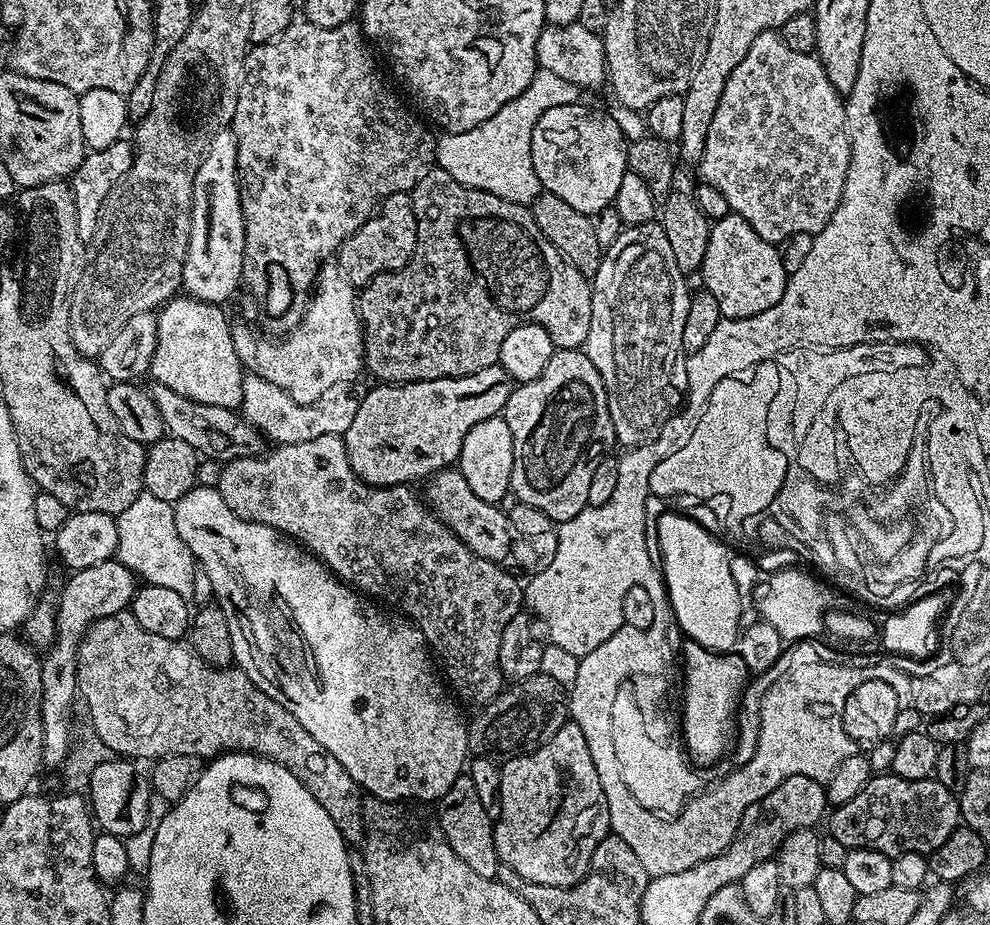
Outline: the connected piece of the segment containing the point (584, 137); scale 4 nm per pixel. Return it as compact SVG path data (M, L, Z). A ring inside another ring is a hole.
M584 102L563 104L546 110L534 126L534 134L530 138L530 156L534 158L534 174L538 174L541 189L553 192L562 198L562 202L590 217L595 217L615 201L624 173L629 171L628 144L622 130L607 111L604 113L596 108L587 108Z

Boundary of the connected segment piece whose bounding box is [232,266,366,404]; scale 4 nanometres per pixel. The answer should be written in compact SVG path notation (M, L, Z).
M321 267L319 276L300 328L293 327L288 340L259 340L244 324L237 323L232 329L234 350L245 369L266 382L274 382L274 386L286 390L299 404L316 403L337 387L336 380L352 380L366 368L364 323L360 321L357 289L340 273L339 267Z

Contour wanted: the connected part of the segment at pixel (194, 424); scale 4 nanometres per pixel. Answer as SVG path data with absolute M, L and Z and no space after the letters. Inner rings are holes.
M153 383L150 388L154 402L164 419L165 433L171 438L182 438L201 457L219 462L237 460L247 456L258 456L265 451L266 438L251 424L244 420L239 411L222 406L206 406L190 398L182 398L170 386Z

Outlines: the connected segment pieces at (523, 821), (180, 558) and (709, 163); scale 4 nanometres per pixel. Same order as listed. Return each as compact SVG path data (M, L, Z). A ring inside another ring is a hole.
M571 722L563 724L558 730L558 734L554 734L554 738L550 738L550 742L546 742L541 748L535 748L527 754L516 754L505 759L500 773L502 774L502 806L500 807L500 819L495 821L494 824L496 853L500 856L500 863L510 866L515 872L522 874L524 880L554 886L555 888L573 888L586 875L588 867L592 865L592 852L610 832L608 807L602 790L602 782L598 782L598 770L594 770L594 762L590 758L590 746L586 746L586 737L582 735L582 730L578 730L578 726Z
M141 491L138 498L117 515L119 536L116 558L145 583L177 591L184 600L191 601L198 565L190 554L190 548L178 535L173 510L174 506L164 499Z
M779 31L758 34L746 58L734 66L734 74L730 74L726 90L722 90L722 102L714 110L714 122L710 122L710 134L706 134L704 159L698 165L703 183L716 187L726 198L729 209L750 222L766 242L780 246L791 236L815 236L838 210L842 186L846 186L852 143L848 140L845 103L845 97L834 90L815 55L792 50Z

